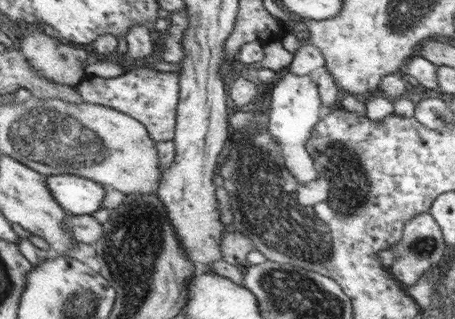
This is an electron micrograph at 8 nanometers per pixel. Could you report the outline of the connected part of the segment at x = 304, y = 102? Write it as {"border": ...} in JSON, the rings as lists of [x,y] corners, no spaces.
{"border":[[[286,70],[278,73],[275,87],[271,91],[271,104],[267,132],[280,145],[284,163],[293,174],[295,172],[307,172],[309,168],[315,168],[315,161],[310,156],[306,145],[313,137],[315,124],[323,116],[323,104],[319,96],[318,86],[311,76],[294,76]]]}

